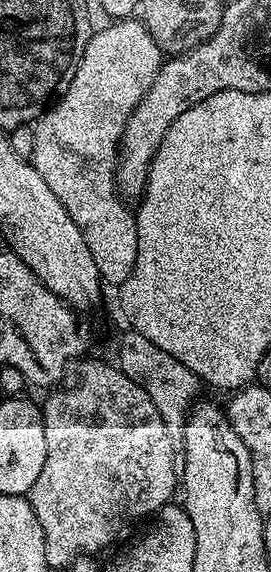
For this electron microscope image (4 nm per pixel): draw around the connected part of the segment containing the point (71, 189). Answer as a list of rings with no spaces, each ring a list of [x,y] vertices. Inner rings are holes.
[[[115,19],[105,26],[99,32],[92,32],[89,43],[85,47],[85,51],[79,60],[79,66],[75,69],[75,74],[71,77],[71,82],[67,84],[67,90],[48,108],[47,112],[34,122],[35,142],[33,143],[33,155],[30,160],[35,166],[35,170],[41,175],[41,179],[45,179],[45,183],[51,190],[53,195],[57,195],[57,199],[61,199],[61,207],[65,207],[65,211],[69,211],[69,219],[73,219],[73,223],[77,223],[77,227],[81,227],[81,235],[85,235],[85,243],[89,247],[89,255],[93,255],[93,263],[97,263],[97,271],[104,282],[113,283],[112,286],[118,287],[129,279],[129,275],[133,275],[133,267],[137,263],[137,227],[135,226],[135,213],[133,212],[126,200],[120,197],[119,190],[115,187],[115,166],[119,156],[119,140],[123,137],[123,128],[127,125],[127,120],[131,118],[131,112],[137,107],[137,103],[141,103],[141,99],[149,91],[155,76],[165,60],[165,54],[159,48],[159,44],[153,39],[153,35],[149,35],[149,31],[144,27],[143,22],[138,19]]]

